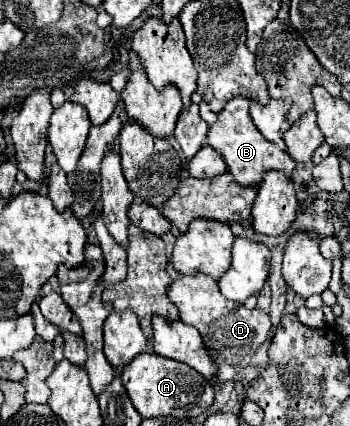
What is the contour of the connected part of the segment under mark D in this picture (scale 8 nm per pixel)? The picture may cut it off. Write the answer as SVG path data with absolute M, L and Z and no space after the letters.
M205 273L181 275L169 285L169 299L177 305L179 319L185 325L193 325L199 329L205 349L211 361L217 365L215 377L221 383L235 379L249 365L253 353L259 349L261 343L265 343L271 329L267 313L259 309L245 309L241 303L225 299L217 287L217 281Z

